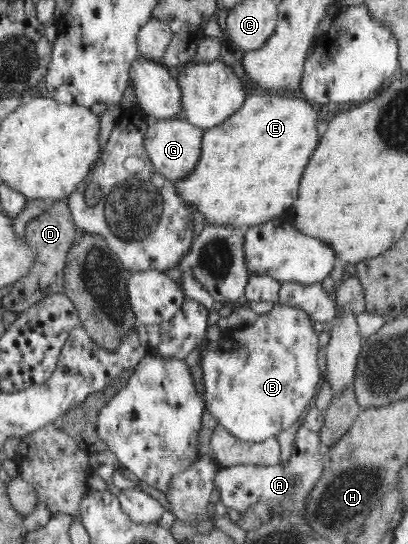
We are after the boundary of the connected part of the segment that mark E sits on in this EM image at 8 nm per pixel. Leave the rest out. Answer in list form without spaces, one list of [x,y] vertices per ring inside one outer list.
[[[251,95],[245,99],[243,107],[233,113],[232,117],[225,119],[223,123],[216,127],[204,131],[204,137],[201,145],[201,159],[197,161],[196,169],[189,173],[184,179],[173,182],[173,189],[178,197],[183,198],[185,205],[189,209],[198,209],[203,213],[205,225],[211,224],[216,226],[233,226],[234,228],[250,228],[281,215],[287,209],[291,209],[292,204],[297,200],[297,189],[301,187],[301,177],[307,167],[309,160],[313,155],[313,151],[317,149],[319,143],[319,131],[317,131],[317,111],[313,109],[313,105],[301,97],[285,97],[285,95]]]

